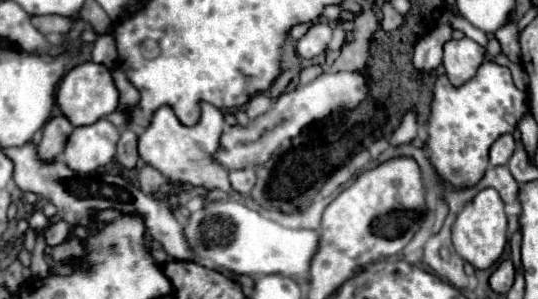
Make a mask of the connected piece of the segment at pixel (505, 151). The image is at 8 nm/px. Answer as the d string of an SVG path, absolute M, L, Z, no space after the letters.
M501 135L493 145L491 145L491 151L489 151L489 163L491 165L507 165L507 161L511 159L515 151L515 139L513 135Z

